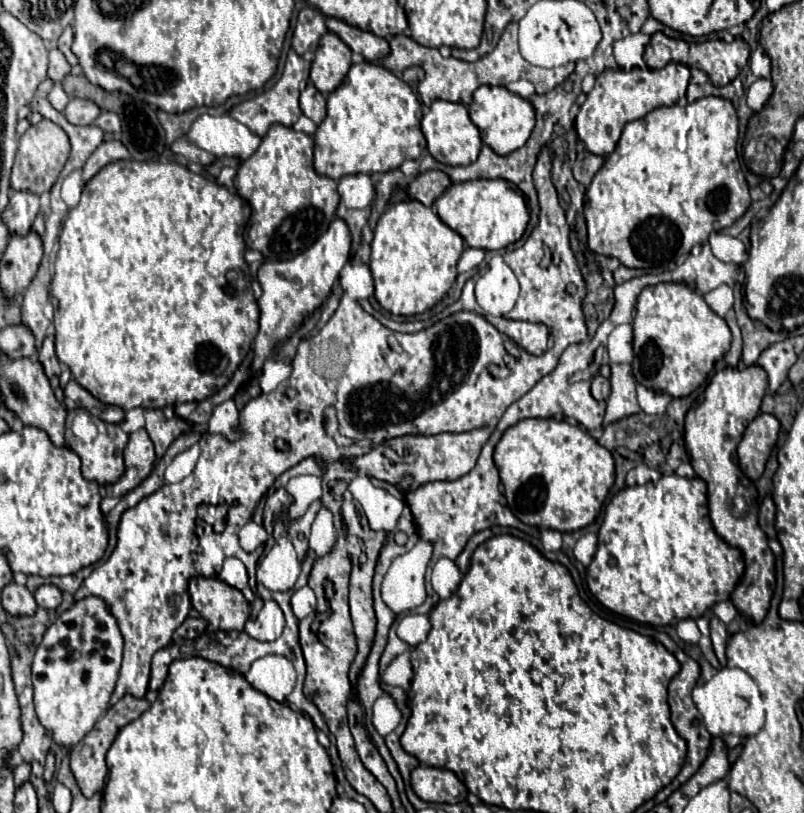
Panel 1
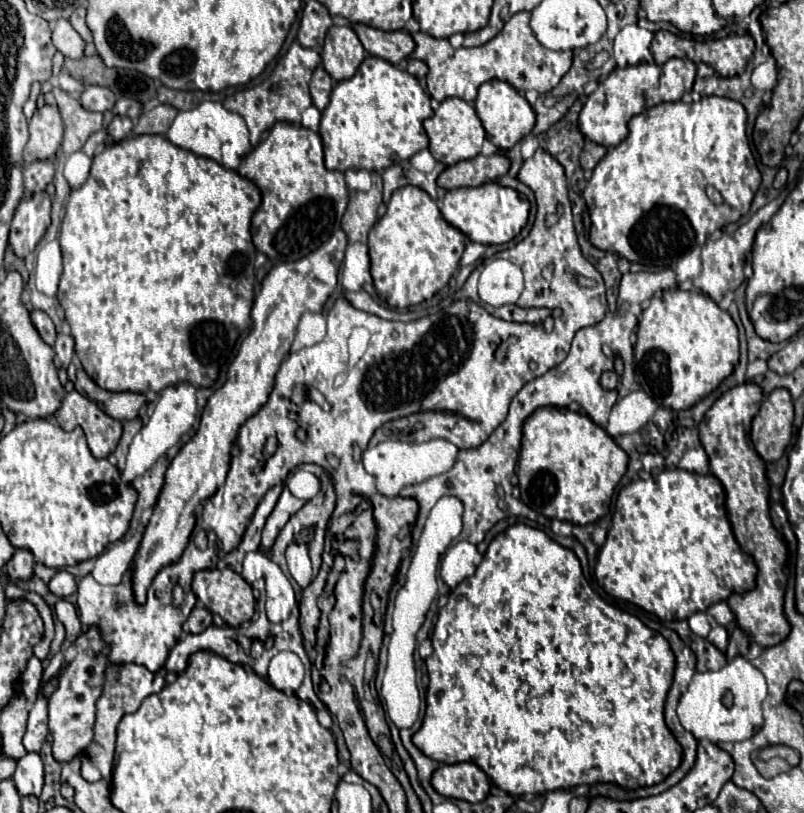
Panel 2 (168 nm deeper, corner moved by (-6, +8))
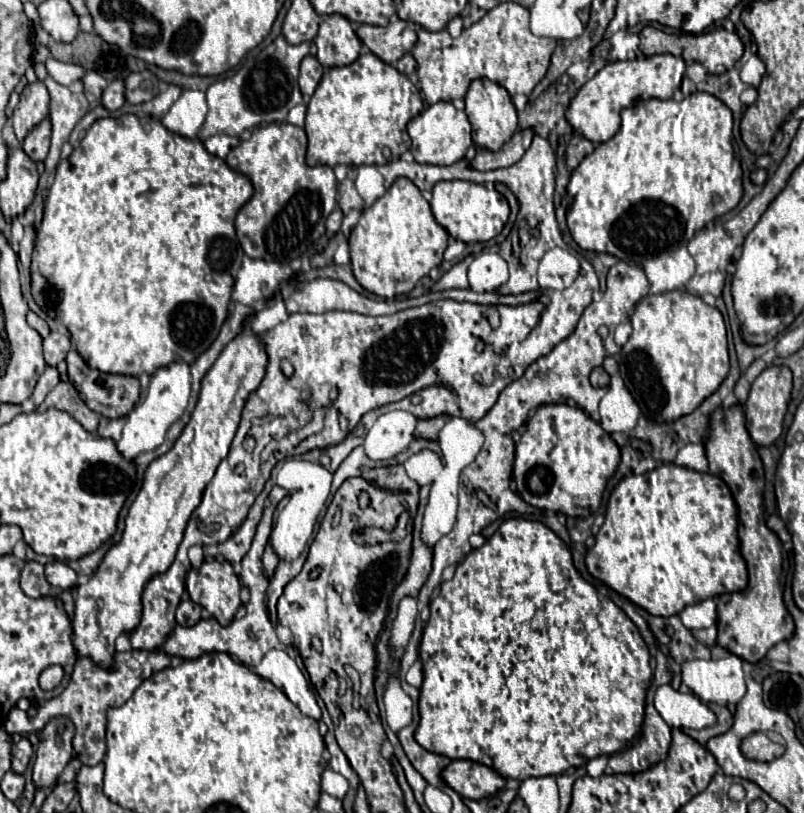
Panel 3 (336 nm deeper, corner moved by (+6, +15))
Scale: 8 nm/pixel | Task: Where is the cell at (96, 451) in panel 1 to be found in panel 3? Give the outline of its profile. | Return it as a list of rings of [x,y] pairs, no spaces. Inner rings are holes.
[[[59,383],[55,389],[49,391],[49,395],[45,397],[45,401],[39,405],[39,411],[47,411],[47,409],[61,409],[65,413],[69,413],[77,423],[83,425],[83,429],[87,431],[95,431],[99,425],[99,415],[93,413],[79,397],[79,393],[75,391],[75,387],[71,383]]]

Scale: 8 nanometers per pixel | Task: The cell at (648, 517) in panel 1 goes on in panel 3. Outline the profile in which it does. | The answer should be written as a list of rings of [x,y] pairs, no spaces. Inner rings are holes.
[[[663,463],[645,475],[625,477],[609,497],[605,523],[585,557],[585,565],[595,579],[601,579],[635,605],[659,617],[677,615],[683,607],[721,593],[743,591],[747,587],[747,565],[739,549],[735,499],[721,477],[675,463]]]

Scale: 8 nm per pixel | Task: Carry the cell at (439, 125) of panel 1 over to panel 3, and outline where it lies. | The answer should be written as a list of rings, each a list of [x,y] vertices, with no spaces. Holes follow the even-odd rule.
[[[443,101],[425,107],[425,111],[409,123],[409,137],[413,141],[411,153],[415,161],[425,165],[453,165],[461,161],[467,149],[473,145],[471,125],[465,111],[457,109],[453,103],[443,103]]]

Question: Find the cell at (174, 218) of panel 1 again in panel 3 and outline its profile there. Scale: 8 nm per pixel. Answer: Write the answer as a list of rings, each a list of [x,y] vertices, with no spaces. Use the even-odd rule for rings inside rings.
[[[133,113],[121,115],[117,119],[97,119],[79,141],[79,147],[75,147],[73,153],[67,159],[61,159],[57,165],[55,179],[47,195],[45,213],[37,229],[31,259],[31,293],[35,297],[35,303],[41,307],[53,307],[53,311],[57,311],[59,321],[69,329],[71,339],[77,343],[77,351],[93,369],[139,377],[141,373],[153,373],[161,365],[169,365],[169,361],[193,363],[215,341],[227,317],[235,273],[239,271],[243,259],[243,249],[241,245],[237,245],[233,221],[237,211],[249,201],[251,195],[253,185],[243,173],[229,169],[227,163],[211,155],[199,139],[187,139],[171,133],[159,119],[153,119],[149,115],[139,117]]]

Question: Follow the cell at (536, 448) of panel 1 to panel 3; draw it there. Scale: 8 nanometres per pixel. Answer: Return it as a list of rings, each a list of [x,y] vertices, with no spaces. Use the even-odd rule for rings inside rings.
[[[567,403],[541,405],[537,413],[527,421],[527,431],[521,435],[515,447],[513,479],[517,485],[517,493],[529,505],[539,507],[539,509],[559,511],[569,517],[587,517],[599,509],[607,481],[613,477],[619,461],[621,461],[621,453],[619,453],[617,443],[583,409],[571,407]]]

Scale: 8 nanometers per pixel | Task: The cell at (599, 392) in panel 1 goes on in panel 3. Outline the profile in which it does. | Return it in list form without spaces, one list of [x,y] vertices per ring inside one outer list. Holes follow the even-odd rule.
[[[597,367],[591,371],[591,385],[593,387],[607,387],[609,385],[609,373],[603,367]]]

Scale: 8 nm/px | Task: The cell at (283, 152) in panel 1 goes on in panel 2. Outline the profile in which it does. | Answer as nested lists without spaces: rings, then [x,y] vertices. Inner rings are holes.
[[[277,122],[267,138],[237,170],[261,190],[261,206],[253,214],[253,244],[271,262],[299,260],[319,248],[339,228],[349,202],[343,172],[327,170],[317,132],[291,122]]]

